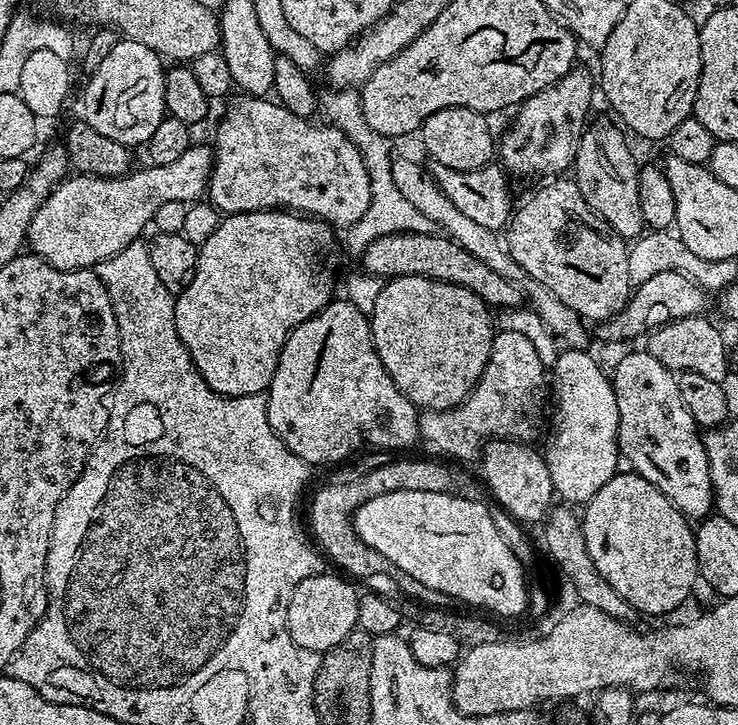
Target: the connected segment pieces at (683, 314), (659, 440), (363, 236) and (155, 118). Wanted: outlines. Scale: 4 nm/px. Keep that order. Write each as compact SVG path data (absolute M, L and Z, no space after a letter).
M663 272L654 274L654 278L646 278L632 293L632 299L617 316L607 321L606 326L600 332L604 340L632 340L635 336L643 337L654 328L660 328L671 320L678 318L690 318L701 315L708 304L709 293L701 288L695 280L689 276L683 276L677 272Z
M640 350L640 352L628 352L616 364L616 373L611 373L610 379L614 386L614 394L618 398L618 418L620 425L618 426L617 442L620 443L620 455L625 461L629 460L631 471L637 476L646 478L646 482L650 482L658 489L663 496L674 505L682 515L691 518L693 521L699 522L709 515L714 508L714 499L712 493L712 484L710 476L710 462L707 460L707 452L704 449L704 442L702 439L701 429L696 427L694 418L690 418L690 410L686 410L686 406L682 402L682 394L678 390L678 376L677 373L671 372L666 366L662 366L662 362L658 362L658 358L654 358L647 350Z
M337 88L327 91L321 91L318 96L318 108L322 116L324 112L323 119L332 127L342 130L342 134L349 136L354 142L354 146L358 146L358 150L362 154L362 162L366 162L366 170L370 174L370 194L372 195L370 206L366 206L366 214L362 214L362 218L358 218L358 222L347 229L347 251L349 248L356 258L360 258L370 246L370 242L374 242L380 236L389 236L399 232L429 231L430 223L426 214L422 214L409 199L404 198L402 190L398 190L398 185L394 182L393 141L387 136L378 134L370 126L370 122L366 122L359 91L355 88Z
M120 39L118 46L110 50L98 70L88 77L88 85L84 88L83 119L89 126L98 130L98 134L106 134L106 138L114 138L114 142L122 142L129 146L147 145L150 134L158 130L158 122L166 115L164 107L164 74L165 61L150 46L142 46L142 42Z

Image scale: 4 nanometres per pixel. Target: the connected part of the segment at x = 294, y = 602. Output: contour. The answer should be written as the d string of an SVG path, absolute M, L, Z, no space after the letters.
M328 575L311 576L298 582L288 607L290 638L298 646L321 654L338 646L338 642L342 642L342 638L346 638L346 634L350 634L358 627L356 619L358 618L358 602L361 597L361 593L356 592L354 585L347 584L347 582L352 582L345 579L343 575Z

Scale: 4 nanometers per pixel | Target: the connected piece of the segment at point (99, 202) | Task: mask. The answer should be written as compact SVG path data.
M193 142L186 154L174 162L137 167L127 176L69 175L53 188L34 214L28 227L27 247L58 270L95 269L106 258L114 258L118 250L126 250L126 246L141 239L144 227L151 225L155 212L165 202L199 201L208 191L213 163L213 149Z

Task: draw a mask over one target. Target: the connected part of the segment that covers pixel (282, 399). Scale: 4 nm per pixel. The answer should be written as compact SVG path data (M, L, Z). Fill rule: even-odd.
M347 298L333 299L317 316L299 324L290 338L286 338L274 378L268 383L266 399L270 426L288 449L309 466L336 464L367 444L372 448L408 448L421 439L416 405L406 399L402 390L394 386L390 374L386 374L386 366L382 366L372 341L369 317Z

